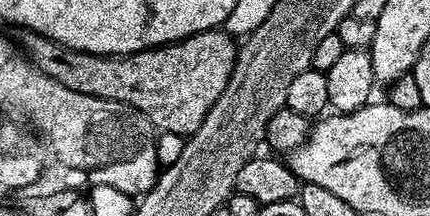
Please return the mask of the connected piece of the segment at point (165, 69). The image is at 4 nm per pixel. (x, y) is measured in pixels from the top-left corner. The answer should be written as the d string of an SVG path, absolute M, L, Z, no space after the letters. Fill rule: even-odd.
M215 28L188 36L166 46L153 46L135 54L93 54L68 48L43 34L27 33L27 59L52 80L72 88L72 92L84 92L84 96L96 96L112 100L115 104L140 111L148 116L159 131L189 136L204 124L204 116L220 100L220 92L232 76L239 47L225 29Z

